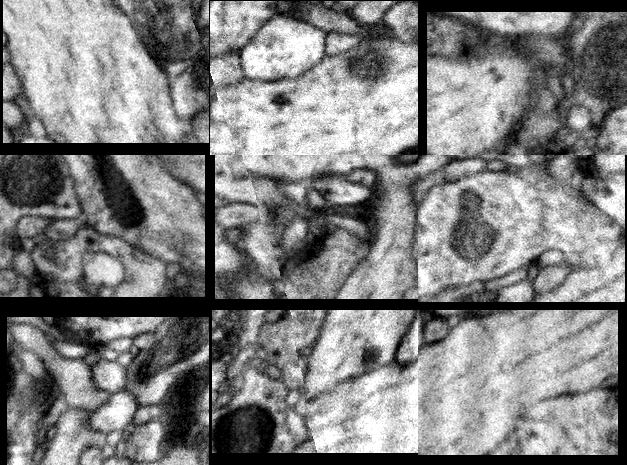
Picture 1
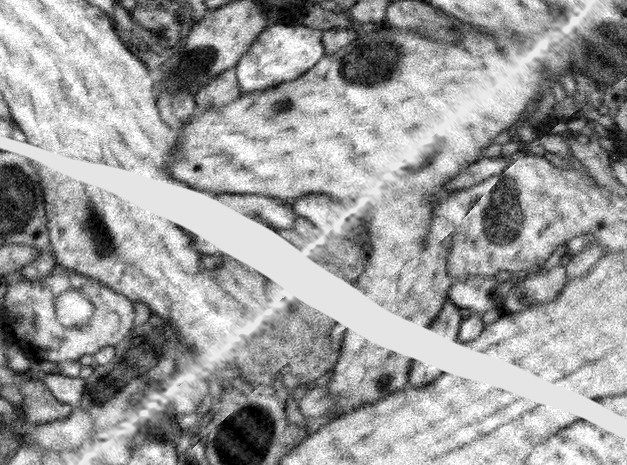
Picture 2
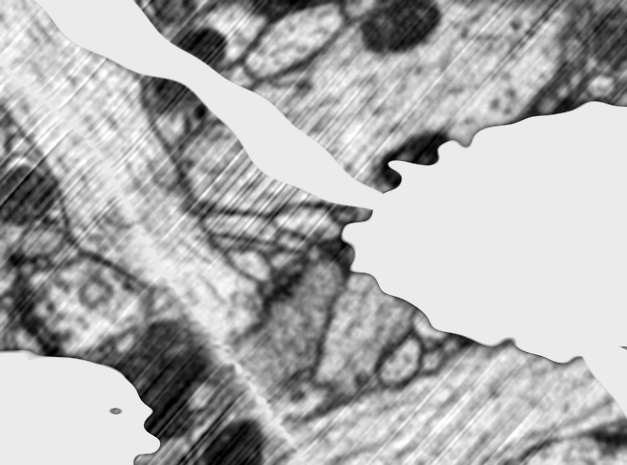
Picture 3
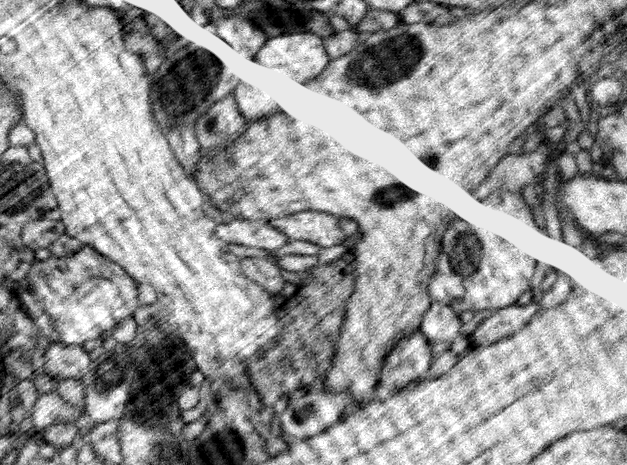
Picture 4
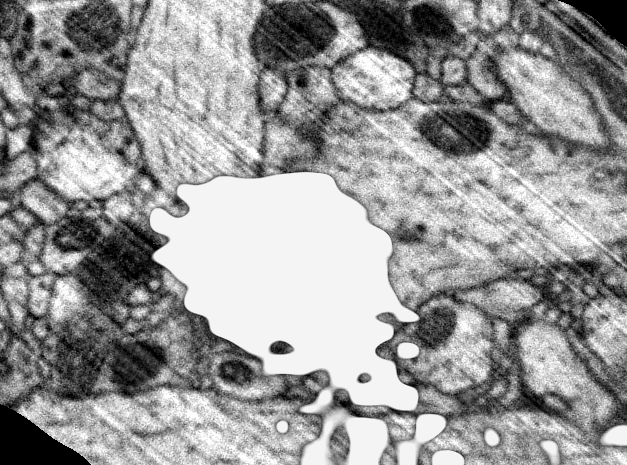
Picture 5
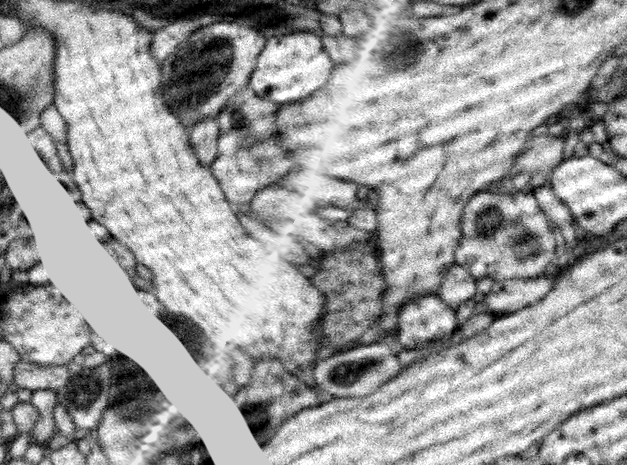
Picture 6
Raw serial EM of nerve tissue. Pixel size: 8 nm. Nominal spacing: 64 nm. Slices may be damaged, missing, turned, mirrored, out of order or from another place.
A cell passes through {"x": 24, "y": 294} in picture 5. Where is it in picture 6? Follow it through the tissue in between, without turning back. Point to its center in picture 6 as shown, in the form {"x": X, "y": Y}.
{"x": 67, "y": 460}

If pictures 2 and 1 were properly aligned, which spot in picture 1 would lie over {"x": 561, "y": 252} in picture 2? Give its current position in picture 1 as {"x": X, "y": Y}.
{"x": 528, "y": 264}

